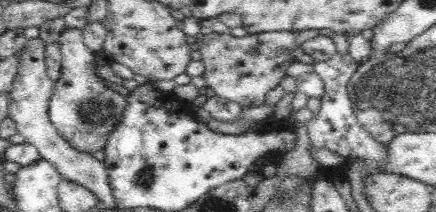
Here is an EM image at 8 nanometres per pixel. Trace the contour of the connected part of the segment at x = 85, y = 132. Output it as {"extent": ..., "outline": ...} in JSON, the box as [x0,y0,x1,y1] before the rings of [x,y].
{"extent":[48,29,125,155],"outline":[[[62,29],[58,45],[62,55],[62,76],[53,84],[48,114],[72,148],[92,155],[106,146],[109,132],[122,116],[125,97],[108,89],[102,83],[104,80],[93,73],[94,52],[83,43],[81,29]]]}

